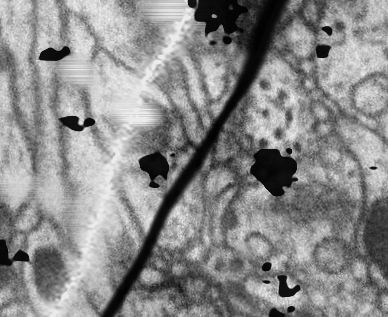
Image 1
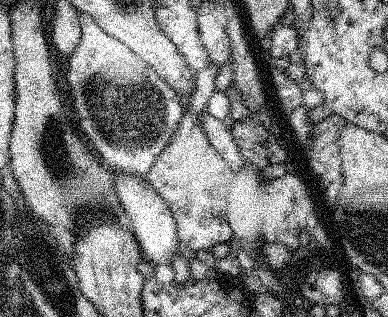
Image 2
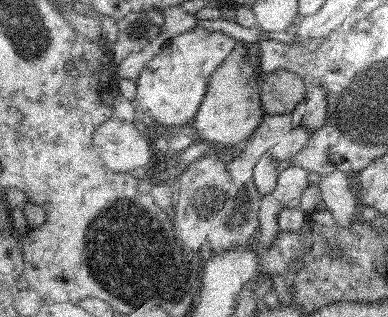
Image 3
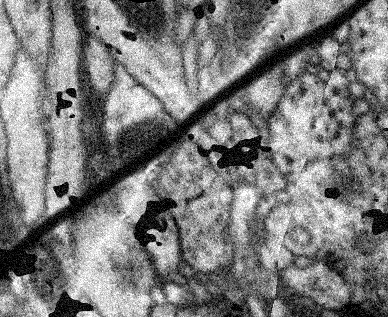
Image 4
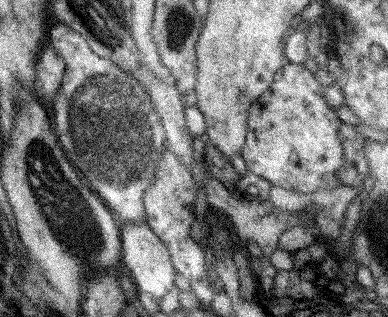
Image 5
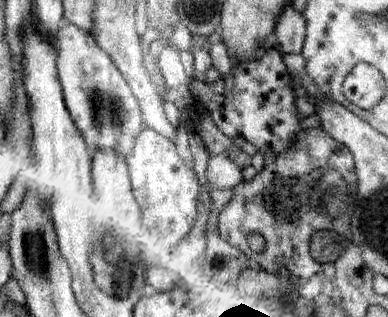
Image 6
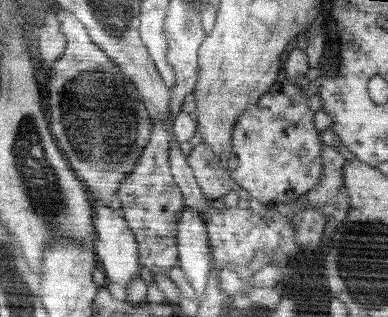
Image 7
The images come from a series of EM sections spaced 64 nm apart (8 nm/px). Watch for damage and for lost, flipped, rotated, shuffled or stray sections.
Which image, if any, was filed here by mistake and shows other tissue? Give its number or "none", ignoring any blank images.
3

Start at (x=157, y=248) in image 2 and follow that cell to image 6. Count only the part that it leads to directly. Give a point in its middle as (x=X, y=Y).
(x=113, y=185)

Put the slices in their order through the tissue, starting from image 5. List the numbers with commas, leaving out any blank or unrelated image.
5, 7, 2, 4, 1, 6

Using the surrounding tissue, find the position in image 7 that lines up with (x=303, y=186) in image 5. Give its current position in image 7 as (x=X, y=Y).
(x=284, y=204)

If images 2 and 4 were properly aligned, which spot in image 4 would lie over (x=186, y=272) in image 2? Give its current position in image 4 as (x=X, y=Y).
(x=193, y=298)

